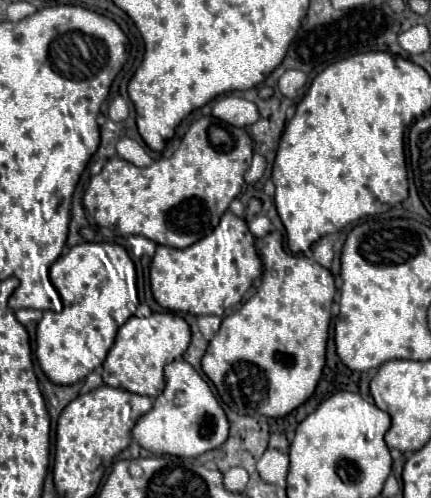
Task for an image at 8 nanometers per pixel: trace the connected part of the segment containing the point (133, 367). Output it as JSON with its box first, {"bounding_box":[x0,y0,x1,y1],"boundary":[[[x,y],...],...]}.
{"bounding_box":[103,312,191,398],"boundary":[[[155,312],[149,318],[131,316],[117,332],[115,344],[103,362],[103,382],[113,388],[143,394],[155,398],[165,388],[163,368],[165,364],[179,358],[191,342],[189,324],[173,312]]]}

